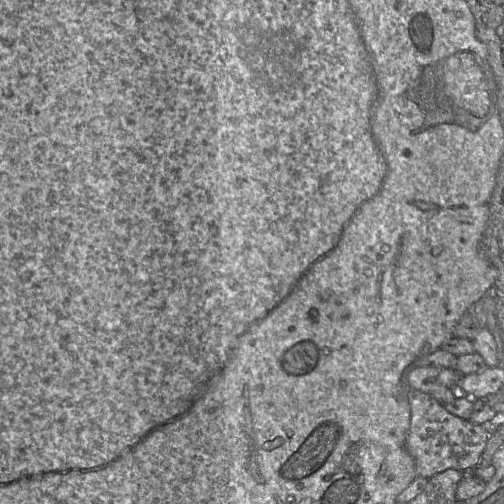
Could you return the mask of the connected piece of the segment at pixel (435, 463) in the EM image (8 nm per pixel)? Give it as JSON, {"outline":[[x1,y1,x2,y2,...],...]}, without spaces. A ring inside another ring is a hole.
{"outline":[[410,389,410,427,406,449,415,462,416,476,431,478,447,469,472,473,485,450,491,427,474,424,450,414,428,393]]}

